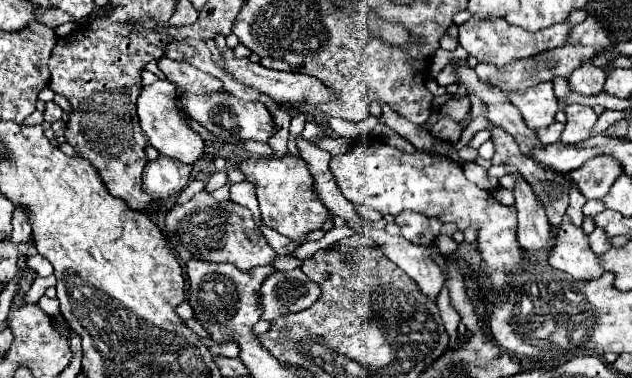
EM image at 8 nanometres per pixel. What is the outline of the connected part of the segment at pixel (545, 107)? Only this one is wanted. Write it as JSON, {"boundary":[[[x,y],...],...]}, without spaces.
{"boundary":[[[539,83],[525,91],[511,91],[507,99],[521,111],[527,127],[539,129],[549,127],[559,109],[559,101],[553,93],[553,83]]]}

